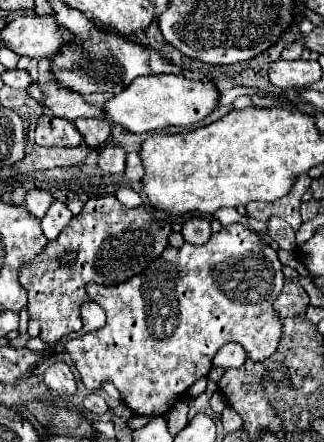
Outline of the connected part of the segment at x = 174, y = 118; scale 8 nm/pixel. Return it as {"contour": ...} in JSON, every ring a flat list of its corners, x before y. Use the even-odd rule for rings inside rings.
{"contour":[[157,74,133,80,121,94,103,104,105,118,127,132,145,134,165,126,187,126,203,120,217,106,217,88,211,80,191,80,183,74]]}

